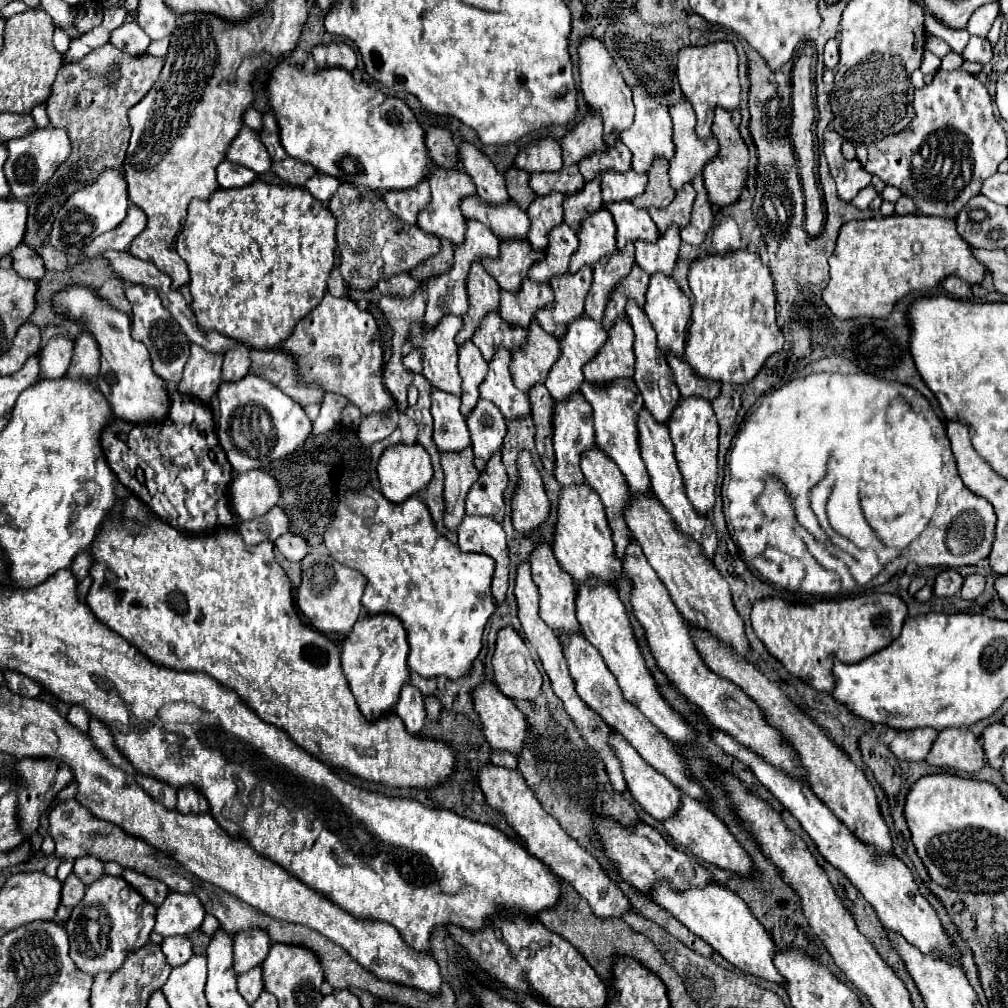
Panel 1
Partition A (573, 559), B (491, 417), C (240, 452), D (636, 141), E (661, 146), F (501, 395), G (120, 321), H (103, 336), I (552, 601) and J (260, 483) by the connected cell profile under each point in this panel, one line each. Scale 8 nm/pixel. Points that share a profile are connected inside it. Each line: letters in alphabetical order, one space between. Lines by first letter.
A
B
C
D E
F
G H
I
J

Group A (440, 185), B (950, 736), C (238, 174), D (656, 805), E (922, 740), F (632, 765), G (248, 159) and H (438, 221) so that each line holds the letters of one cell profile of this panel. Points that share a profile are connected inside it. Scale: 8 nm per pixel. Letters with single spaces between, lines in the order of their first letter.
A H
B
C
D F
E
G

